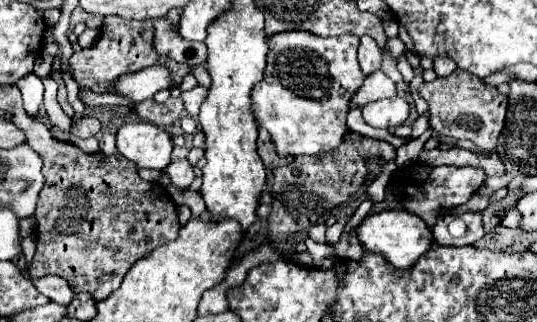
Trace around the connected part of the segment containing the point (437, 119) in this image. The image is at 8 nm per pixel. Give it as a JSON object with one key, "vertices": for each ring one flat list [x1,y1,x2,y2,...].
{"vertices":[[456,70,450,76,436,78,432,82,422,82,418,94,430,106,430,126,444,136,456,140,472,140,482,150,494,150,496,140,504,128,506,96,502,96,494,86,486,86,478,76,470,72]]}

